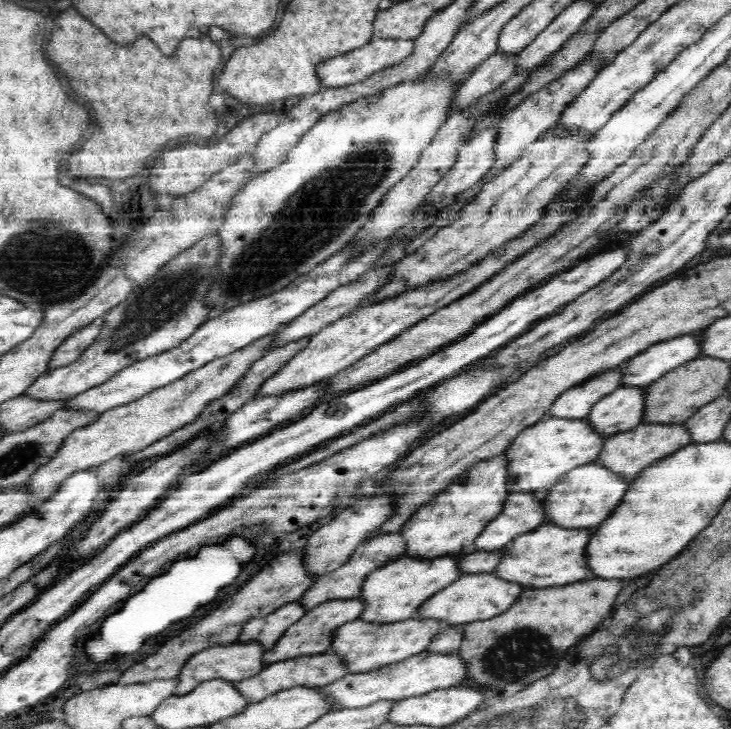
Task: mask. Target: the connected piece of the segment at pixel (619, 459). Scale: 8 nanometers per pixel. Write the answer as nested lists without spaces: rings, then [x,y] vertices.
[[[642,423],[632,430],[609,436],[604,442],[596,462],[611,470],[612,473],[624,476],[630,482],[630,478],[636,478],[636,474],[642,472],[646,466],[650,466],[650,463],[671,455],[674,451],[684,448],[684,446],[693,444],[689,433],[690,431],[686,430],[684,425]]]

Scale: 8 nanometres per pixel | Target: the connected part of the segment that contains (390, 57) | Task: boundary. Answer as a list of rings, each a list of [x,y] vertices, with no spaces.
[[[372,38],[370,41],[358,46],[355,49],[346,51],[341,55],[334,55],[326,62],[318,63],[315,68],[317,80],[324,88],[346,86],[350,83],[363,81],[368,76],[386,70],[390,66],[396,66],[396,63],[402,62],[414,50],[414,41],[401,38]]]

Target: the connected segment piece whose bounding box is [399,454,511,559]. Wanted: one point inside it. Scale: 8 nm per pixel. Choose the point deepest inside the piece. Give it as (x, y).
(449, 523)

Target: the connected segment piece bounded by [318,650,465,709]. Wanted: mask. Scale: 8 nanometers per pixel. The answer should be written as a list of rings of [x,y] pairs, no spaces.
[[[428,650],[397,663],[361,673],[346,673],[334,682],[319,687],[319,692],[331,701],[332,707],[362,708],[378,701],[399,701],[422,696],[431,690],[460,686],[465,677],[465,662],[455,654],[432,653]]]

